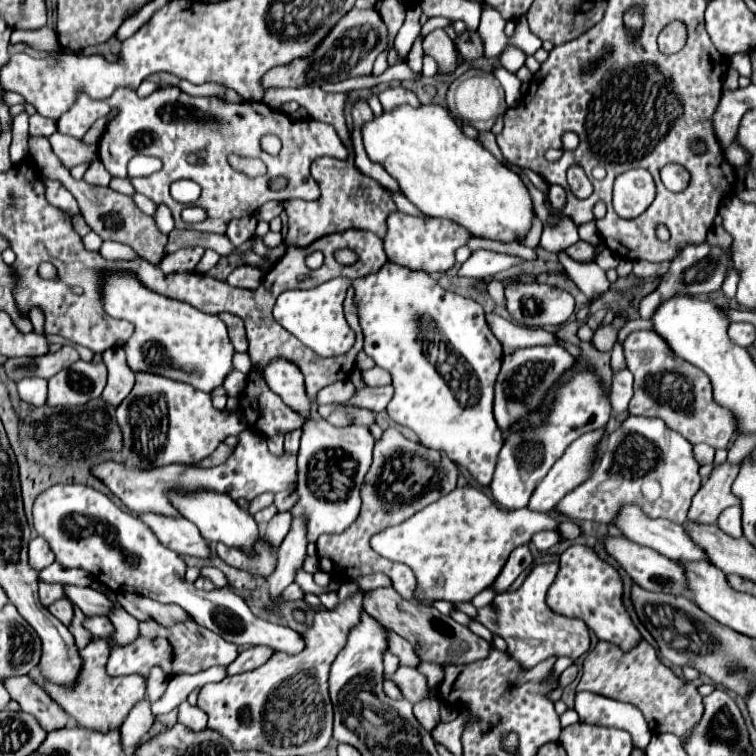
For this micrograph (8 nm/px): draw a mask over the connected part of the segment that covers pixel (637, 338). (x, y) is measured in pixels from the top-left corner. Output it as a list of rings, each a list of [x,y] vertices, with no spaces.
[[[631,332],[623,342],[623,350],[627,368],[635,374],[635,394],[629,404],[629,414],[657,416],[691,444],[705,442],[713,448],[727,448],[729,440],[735,436],[735,426],[731,414],[713,402],[711,382],[703,370],[687,364],[687,360],[679,360],[657,332]]]

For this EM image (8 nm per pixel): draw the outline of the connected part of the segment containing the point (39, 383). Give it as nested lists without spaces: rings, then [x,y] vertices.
[[[25,378],[19,384],[19,396],[27,404],[43,406],[47,402],[47,380],[43,378]]]

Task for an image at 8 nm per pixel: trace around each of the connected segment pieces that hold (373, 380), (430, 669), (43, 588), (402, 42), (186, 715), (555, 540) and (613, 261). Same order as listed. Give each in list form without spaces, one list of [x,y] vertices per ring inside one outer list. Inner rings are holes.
[[[375,366],[375,368],[363,372],[363,380],[365,380],[369,386],[387,386],[387,384],[391,384],[391,374],[389,374],[387,370]]]
[[[421,664],[419,666],[419,670],[427,676],[427,682],[431,682],[429,686],[433,686],[433,688],[437,688],[437,684],[441,684],[443,682],[443,666],[437,666],[437,664]]]
[[[39,582],[39,600],[41,600],[41,604],[49,606],[55,600],[61,600],[61,598],[65,598],[65,586],[63,584]]]
[[[419,4],[407,8],[407,18],[395,38],[395,50],[397,50],[397,56],[403,60],[407,56],[407,52],[411,50],[411,44],[413,40],[417,38],[419,30],[421,30],[421,24],[419,24],[419,18],[421,18],[421,8]]]
[[[183,702],[183,704],[179,706],[177,722],[185,724],[185,726],[191,728],[193,732],[199,732],[199,730],[207,728],[207,714],[205,714],[199,706],[191,706],[189,702]]]
[[[539,532],[539,534],[535,534],[533,536],[533,544],[541,550],[541,552],[545,552],[545,550],[549,550],[551,546],[555,546],[555,544],[559,544],[559,534],[557,532]]]
[[[603,250],[599,256],[597,256],[597,260],[595,260],[603,270],[609,270],[609,268],[617,268],[617,264],[619,264],[619,258],[611,252],[611,250]]]

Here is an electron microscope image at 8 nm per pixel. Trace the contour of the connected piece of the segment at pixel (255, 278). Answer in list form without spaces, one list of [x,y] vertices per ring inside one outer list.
[[[237,266],[231,274],[229,274],[229,284],[231,286],[237,286],[237,288],[249,288],[249,290],[255,290],[259,288],[261,280],[263,280],[263,272],[257,268],[257,266]]]

